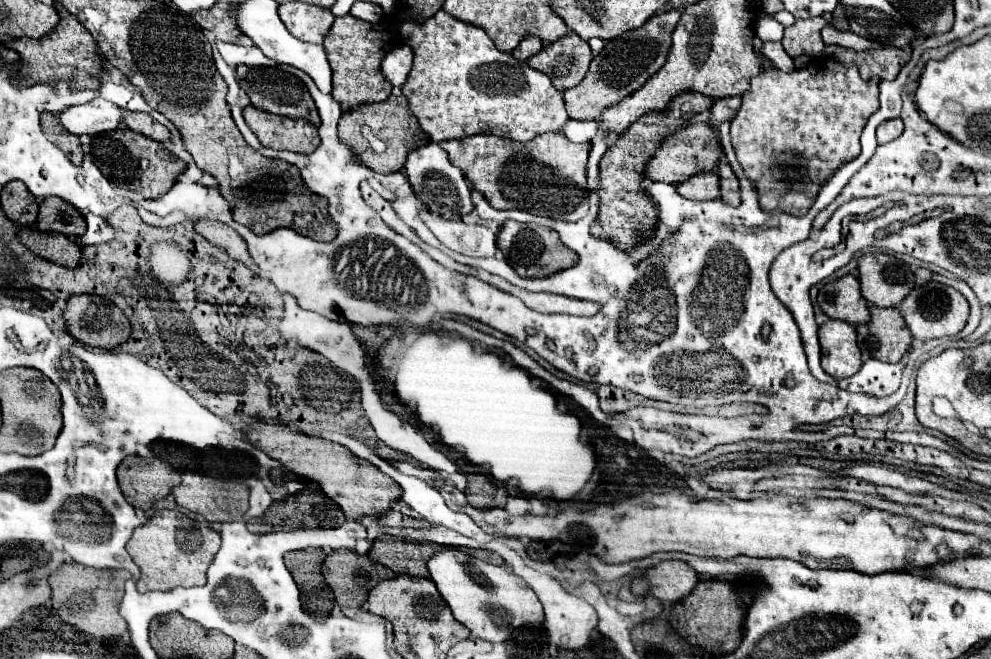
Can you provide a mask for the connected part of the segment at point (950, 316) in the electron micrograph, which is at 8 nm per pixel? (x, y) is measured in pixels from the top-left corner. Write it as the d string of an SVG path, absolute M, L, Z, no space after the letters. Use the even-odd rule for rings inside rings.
M927 282L925 286L917 286L911 290L911 294L901 302L899 312L903 314L913 338L931 340L959 334L969 320L969 302L961 292L957 292L951 286L943 286L939 282Z

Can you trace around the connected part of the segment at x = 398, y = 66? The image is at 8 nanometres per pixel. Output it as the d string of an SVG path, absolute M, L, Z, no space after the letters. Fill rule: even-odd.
M409 46L393 48L381 62L381 74L397 86L397 80L407 80L407 74L413 64L413 50Z

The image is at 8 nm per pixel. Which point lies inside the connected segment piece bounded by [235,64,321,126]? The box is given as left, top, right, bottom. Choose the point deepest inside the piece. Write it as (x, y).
(272, 90)

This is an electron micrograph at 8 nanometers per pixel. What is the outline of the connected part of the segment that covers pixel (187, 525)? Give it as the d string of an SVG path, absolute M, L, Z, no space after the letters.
M159 510L147 524L135 528L127 542L129 556L141 568L141 578L137 582L139 592L169 592L179 586L203 586L207 582L207 568L211 566L219 546L221 536L209 528L207 522L191 520L179 510Z

